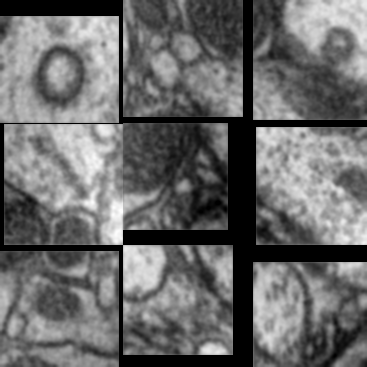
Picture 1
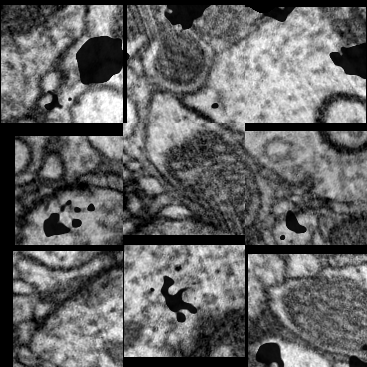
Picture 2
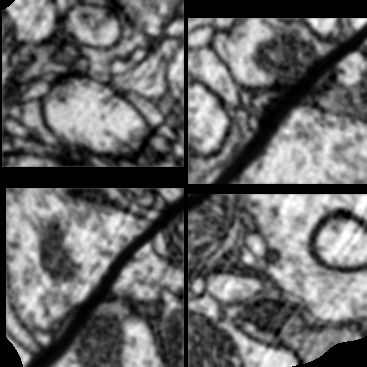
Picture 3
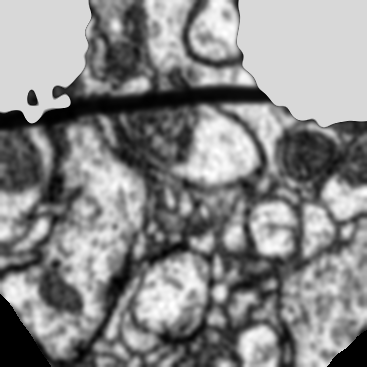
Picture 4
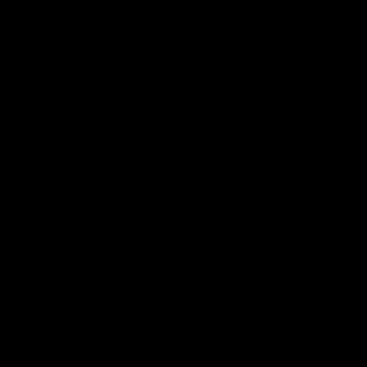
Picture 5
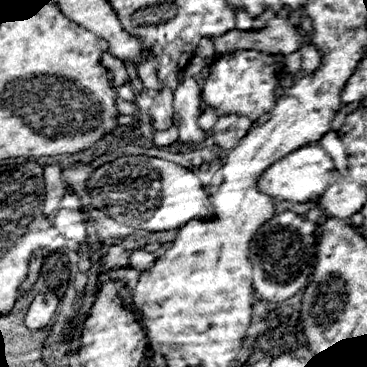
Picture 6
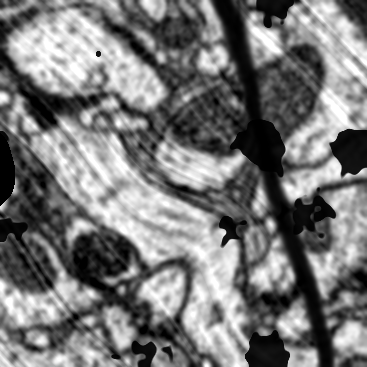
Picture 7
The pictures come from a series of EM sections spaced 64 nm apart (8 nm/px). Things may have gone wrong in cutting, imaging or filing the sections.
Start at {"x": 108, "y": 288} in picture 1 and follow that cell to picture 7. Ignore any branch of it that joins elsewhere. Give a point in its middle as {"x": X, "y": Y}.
{"x": 118, "y": 319}

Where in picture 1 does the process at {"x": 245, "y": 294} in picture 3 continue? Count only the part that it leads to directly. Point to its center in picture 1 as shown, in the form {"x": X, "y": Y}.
{"x": 167, "y": 70}

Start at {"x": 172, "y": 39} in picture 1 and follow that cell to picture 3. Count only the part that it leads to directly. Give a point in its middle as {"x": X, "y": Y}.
{"x": 205, "y": 305}

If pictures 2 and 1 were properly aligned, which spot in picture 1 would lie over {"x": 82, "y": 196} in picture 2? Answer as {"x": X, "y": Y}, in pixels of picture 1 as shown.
{"x": 217, "y": 275}

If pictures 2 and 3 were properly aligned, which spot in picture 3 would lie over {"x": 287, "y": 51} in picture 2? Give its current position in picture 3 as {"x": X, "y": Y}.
{"x": 352, "y": 155}

